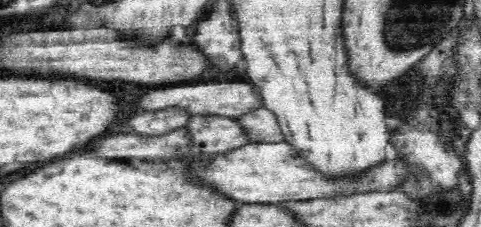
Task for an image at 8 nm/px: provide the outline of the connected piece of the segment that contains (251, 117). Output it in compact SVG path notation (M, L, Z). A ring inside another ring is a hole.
M264 105L234 118L248 143L276 143L283 141L278 121Z

